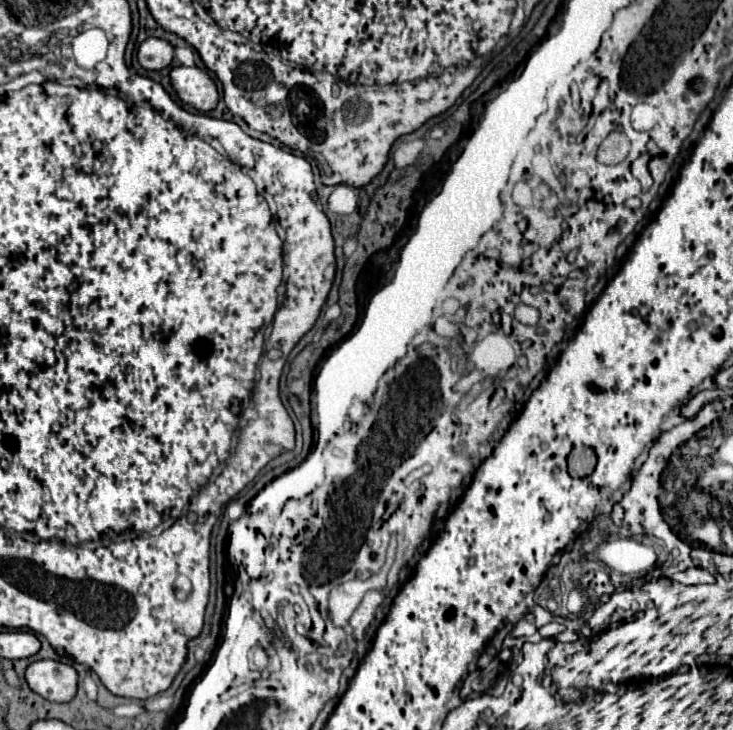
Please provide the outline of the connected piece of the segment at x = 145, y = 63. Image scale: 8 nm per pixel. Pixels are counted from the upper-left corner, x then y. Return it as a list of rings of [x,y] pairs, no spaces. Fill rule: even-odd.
[[[147,38],[139,46],[139,64],[145,70],[163,70],[171,64],[173,56],[175,56],[173,46],[159,38]]]

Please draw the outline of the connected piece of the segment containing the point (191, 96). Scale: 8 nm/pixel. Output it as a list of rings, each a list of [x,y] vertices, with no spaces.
[[[179,66],[171,70],[171,82],[181,102],[195,106],[199,112],[211,112],[217,106],[219,94],[215,82],[209,78],[207,72],[195,66]]]

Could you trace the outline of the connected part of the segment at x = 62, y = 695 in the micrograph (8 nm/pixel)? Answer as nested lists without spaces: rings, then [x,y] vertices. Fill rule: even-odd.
[[[55,660],[33,662],[27,672],[27,684],[33,692],[53,702],[71,702],[77,694],[77,670]]]

